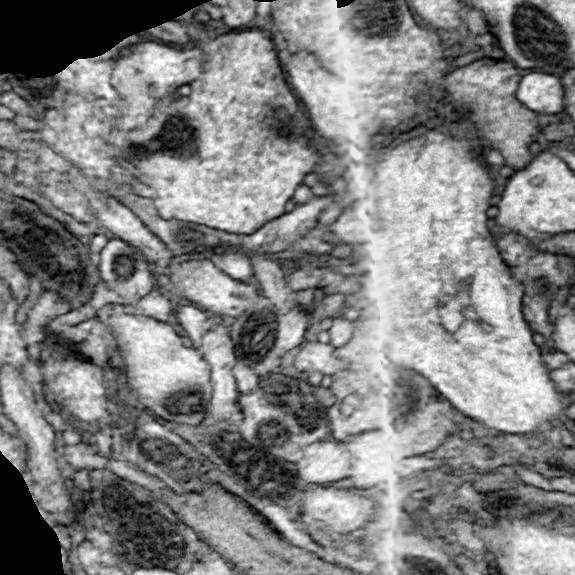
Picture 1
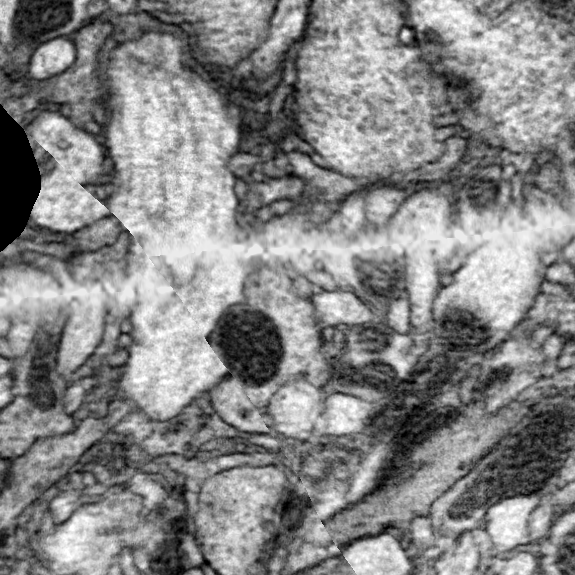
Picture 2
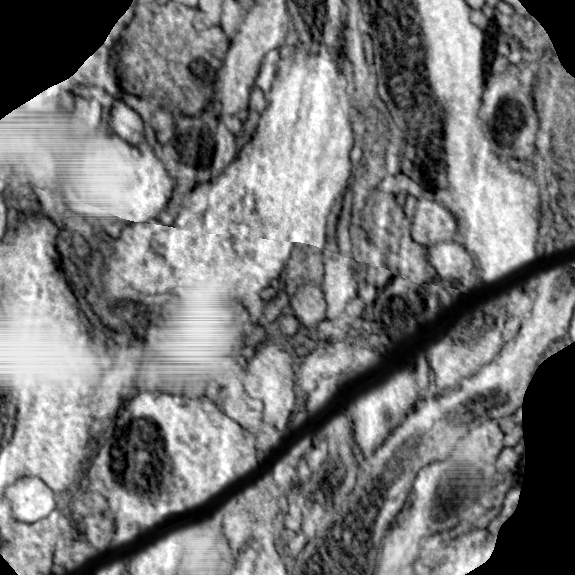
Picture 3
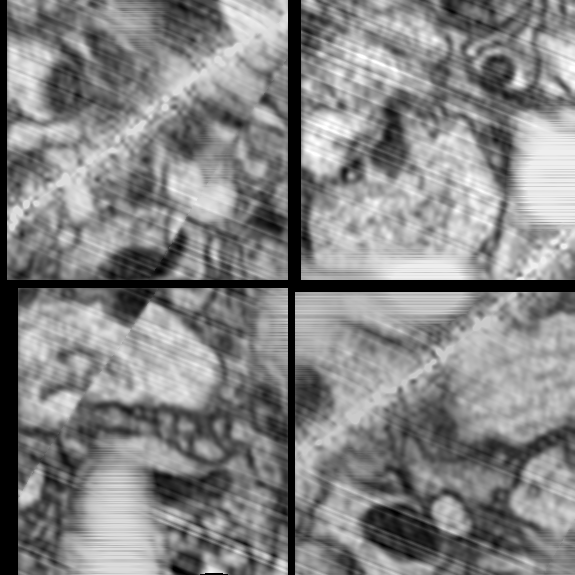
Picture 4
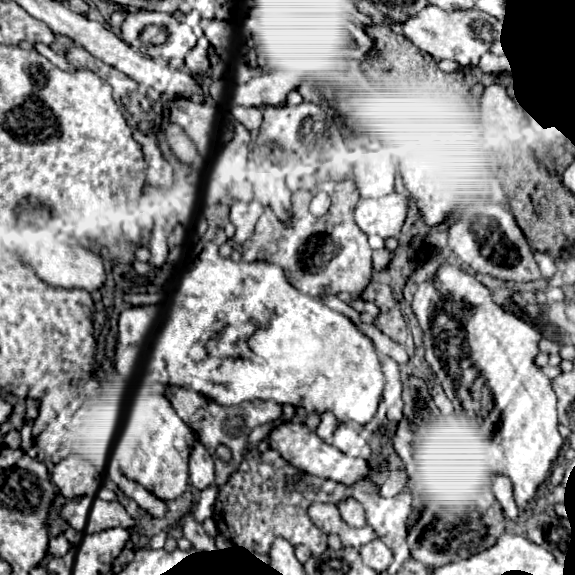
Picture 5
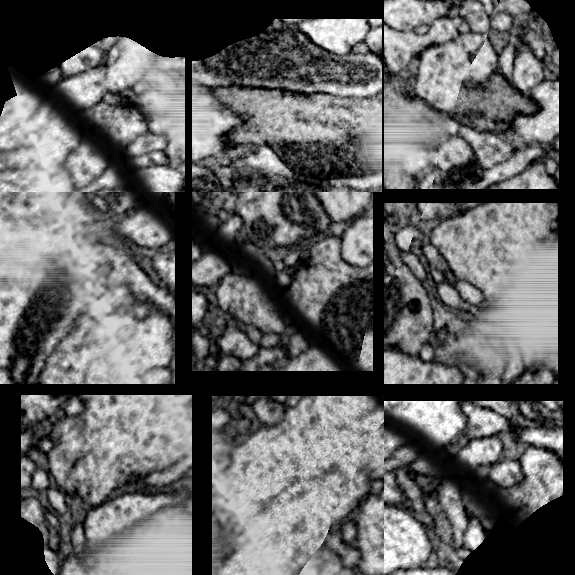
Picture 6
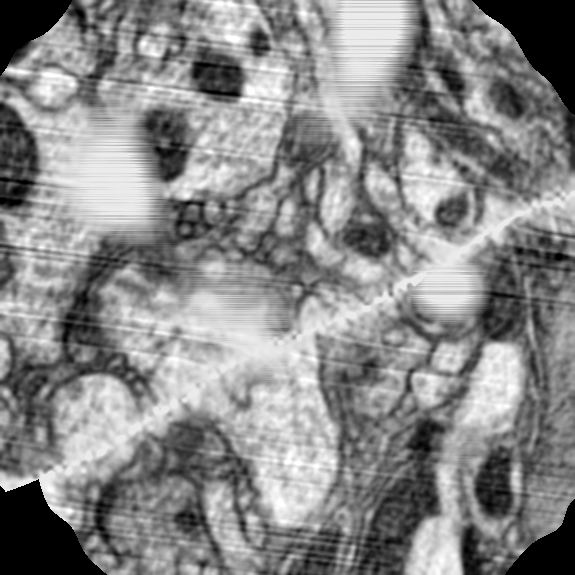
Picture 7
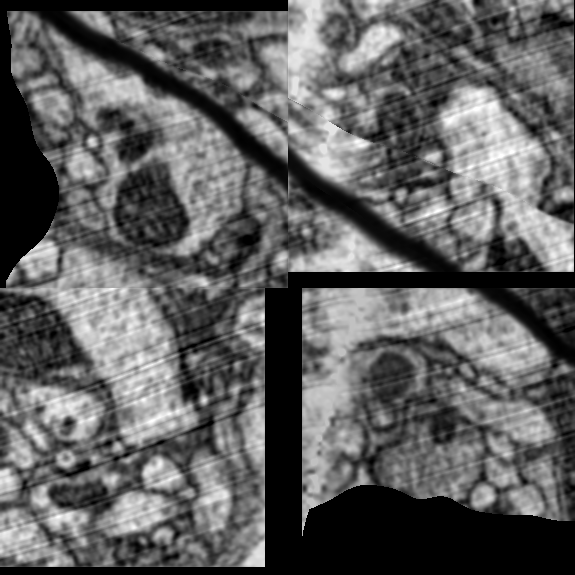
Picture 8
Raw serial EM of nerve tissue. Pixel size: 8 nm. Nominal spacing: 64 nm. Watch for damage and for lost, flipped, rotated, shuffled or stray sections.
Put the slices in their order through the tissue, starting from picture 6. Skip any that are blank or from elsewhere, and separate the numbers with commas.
6, 2, 4, 1, 5, 7, 3, 8

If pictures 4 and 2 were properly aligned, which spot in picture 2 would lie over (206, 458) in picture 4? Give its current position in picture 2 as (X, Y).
(70, 390)

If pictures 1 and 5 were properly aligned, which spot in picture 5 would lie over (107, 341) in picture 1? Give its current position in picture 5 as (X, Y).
(222, 2)

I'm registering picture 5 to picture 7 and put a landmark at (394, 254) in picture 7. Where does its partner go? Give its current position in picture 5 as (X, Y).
(244, 125)

